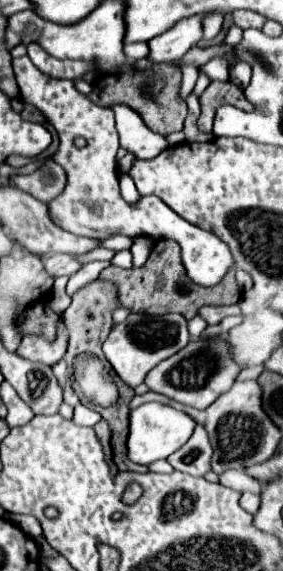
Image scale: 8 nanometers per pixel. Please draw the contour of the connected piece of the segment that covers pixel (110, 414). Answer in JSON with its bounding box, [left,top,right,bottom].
[98,378,146,472]

